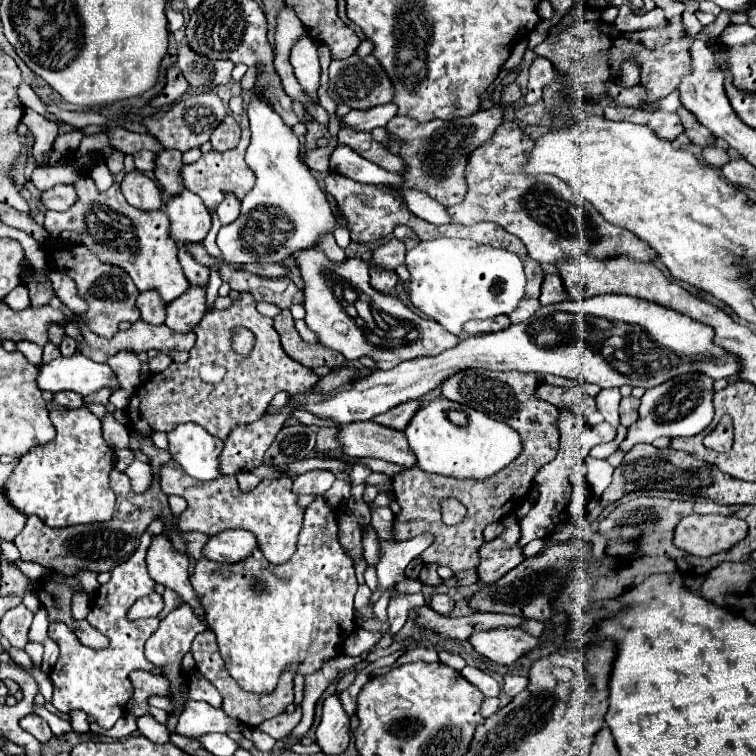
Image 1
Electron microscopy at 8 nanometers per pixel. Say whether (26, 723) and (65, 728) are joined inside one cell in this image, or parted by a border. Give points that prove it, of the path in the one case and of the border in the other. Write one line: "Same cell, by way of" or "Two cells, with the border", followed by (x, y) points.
Two cells, with the border (34, 712), (37, 715), (39, 715), (39, 717), (42, 717), (42, 719), (44, 719), (48, 723), (51, 731), (53, 732), (53, 735), (55, 736)

